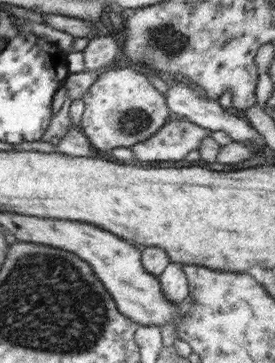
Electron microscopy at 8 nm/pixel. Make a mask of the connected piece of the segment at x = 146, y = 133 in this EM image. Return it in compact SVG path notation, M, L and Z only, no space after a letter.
M122 64L98 75L81 98L84 112L79 122L80 131L98 155L108 156L114 147L129 148L148 139L167 122L170 113L165 96L152 87L146 77L128 67L124 69Z

